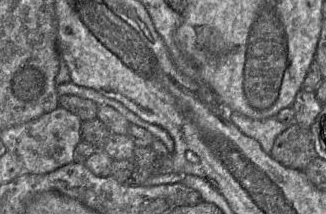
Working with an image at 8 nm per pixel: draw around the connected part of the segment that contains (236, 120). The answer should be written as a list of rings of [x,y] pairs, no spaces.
[[[228,111],[230,121],[245,135],[255,139],[263,151],[270,154],[275,138],[281,134],[288,125],[275,117],[267,119],[252,119],[236,111]]]

